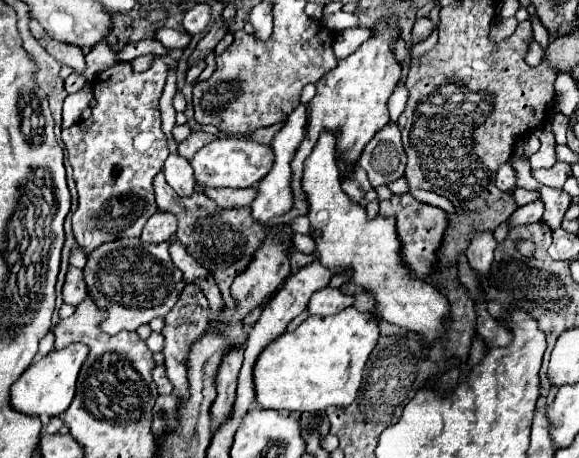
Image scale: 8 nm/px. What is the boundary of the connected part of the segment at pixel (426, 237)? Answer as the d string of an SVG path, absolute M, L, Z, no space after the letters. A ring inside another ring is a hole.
M411 194L393 196L385 202L381 202L379 208L381 216L395 216L397 226L397 238L401 242L401 260L403 264L417 276L425 276L429 272L429 266L433 266L433 254L437 254L437 246L441 246L441 238L445 234L447 226L447 214L435 206L419 204Z

